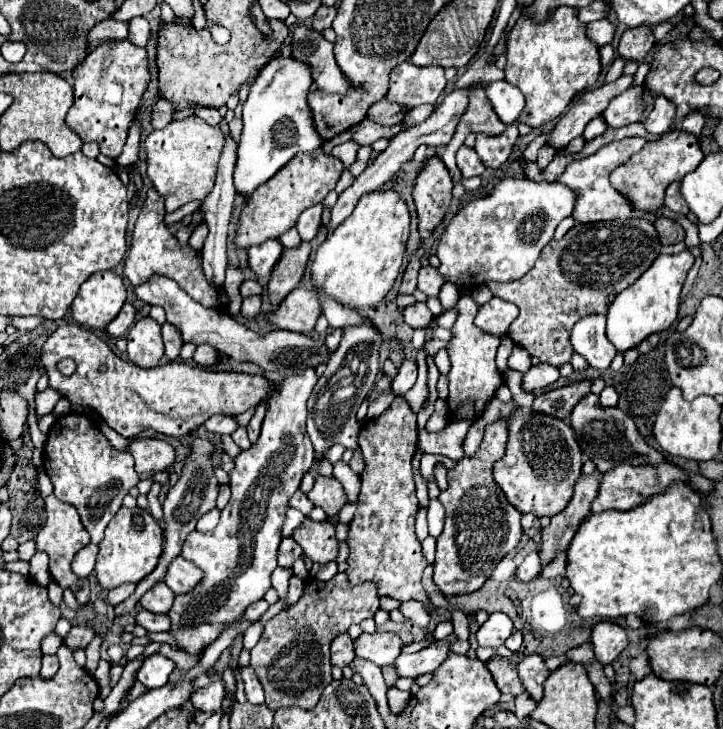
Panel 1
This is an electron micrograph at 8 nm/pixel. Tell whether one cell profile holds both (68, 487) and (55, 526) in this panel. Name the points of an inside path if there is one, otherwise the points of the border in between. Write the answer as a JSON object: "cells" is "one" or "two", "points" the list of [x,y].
{"cells":"two","points":[[45,472],[51,479],[55,496],[61,502],[66,502],[76,508],[83,526],[85,526],[86,531],[89,533],[90,543]]}

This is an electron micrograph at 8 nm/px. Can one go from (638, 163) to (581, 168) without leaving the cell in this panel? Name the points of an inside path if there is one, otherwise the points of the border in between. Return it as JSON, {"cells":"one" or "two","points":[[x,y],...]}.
{"cells":"two","points":[[636,210],[633,203],[624,194],[613,188],[610,175],[621,164],[627,162],[633,154],[639,153],[641,148],[644,148],[648,142]]}

